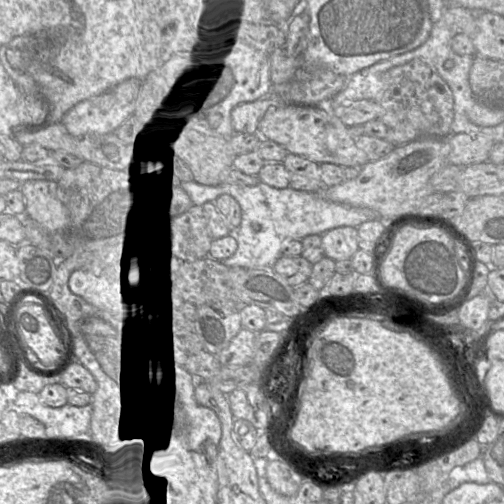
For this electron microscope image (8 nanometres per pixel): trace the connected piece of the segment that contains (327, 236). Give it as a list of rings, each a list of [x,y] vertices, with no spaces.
[[[338,227],[325,232],[322,236],[324,256],[334,261],[351,259],[358,248],[357,229]]]

